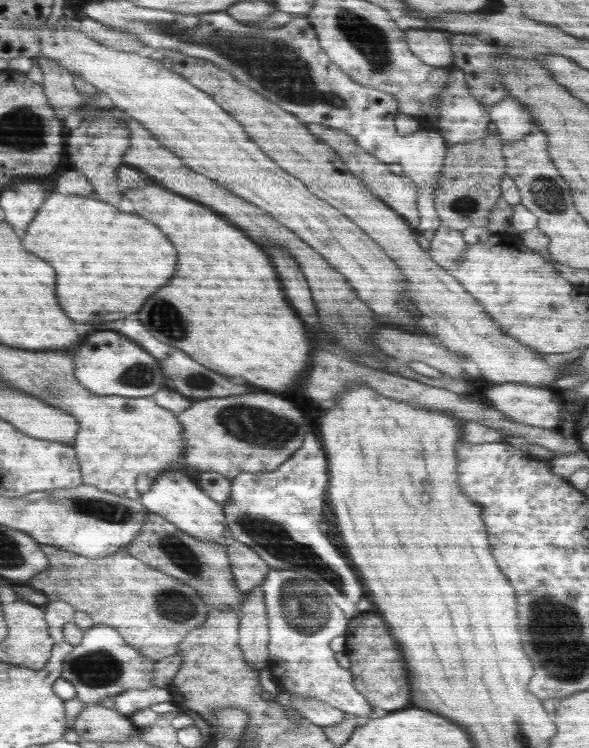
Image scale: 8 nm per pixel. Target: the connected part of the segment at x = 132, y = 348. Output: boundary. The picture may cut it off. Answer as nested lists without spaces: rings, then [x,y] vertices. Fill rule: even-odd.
[[[94,332],[77,346],[75,375],[79,383],[97,395],[150,397],[168,386],[160,362],[145,348],[118,332]]]

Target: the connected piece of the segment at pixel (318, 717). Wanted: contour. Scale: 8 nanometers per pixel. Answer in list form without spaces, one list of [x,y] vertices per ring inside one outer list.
[[[279,690],[278,703],[280,706],[292,705],[303,718],[309,720],[311,724],[316,726],[332,727],[334,724],[338,725],[344,717],[346,717],[345,710],[332,708],[324,702],[318,700],[302,700],[302,698],[294,698],[292,694],[288,694],[286,690]]]

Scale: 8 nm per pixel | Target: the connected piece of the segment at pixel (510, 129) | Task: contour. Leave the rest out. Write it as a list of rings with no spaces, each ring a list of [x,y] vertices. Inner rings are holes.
[[[514,98],[497,102],[490,108],[491,122],[497,126],[501,140],[518,142],[534,130],[533,118],[528,114],[529,108]]]

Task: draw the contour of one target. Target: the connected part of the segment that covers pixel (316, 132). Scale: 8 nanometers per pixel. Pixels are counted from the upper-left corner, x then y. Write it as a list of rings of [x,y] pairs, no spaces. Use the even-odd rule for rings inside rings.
[[[306,122],[310,134],[325,142],[332,150],[336,151],[339,159],[344,162],[348,172],[357,176],[362,183],[369,187],[373,197],[377,197],[382,203],[392,208],[402,219],[404,219],[412,228],[416,228],[419,224],[418,200],[419,194],[418,186],[405,174],[396,175],[388,169],[388,165],[381,160],[378,160],[373,154],[366,152],[355,143],[355,138],[346,134],[343,130],[335,130],[335,128],[328,128],[315,122]]]

